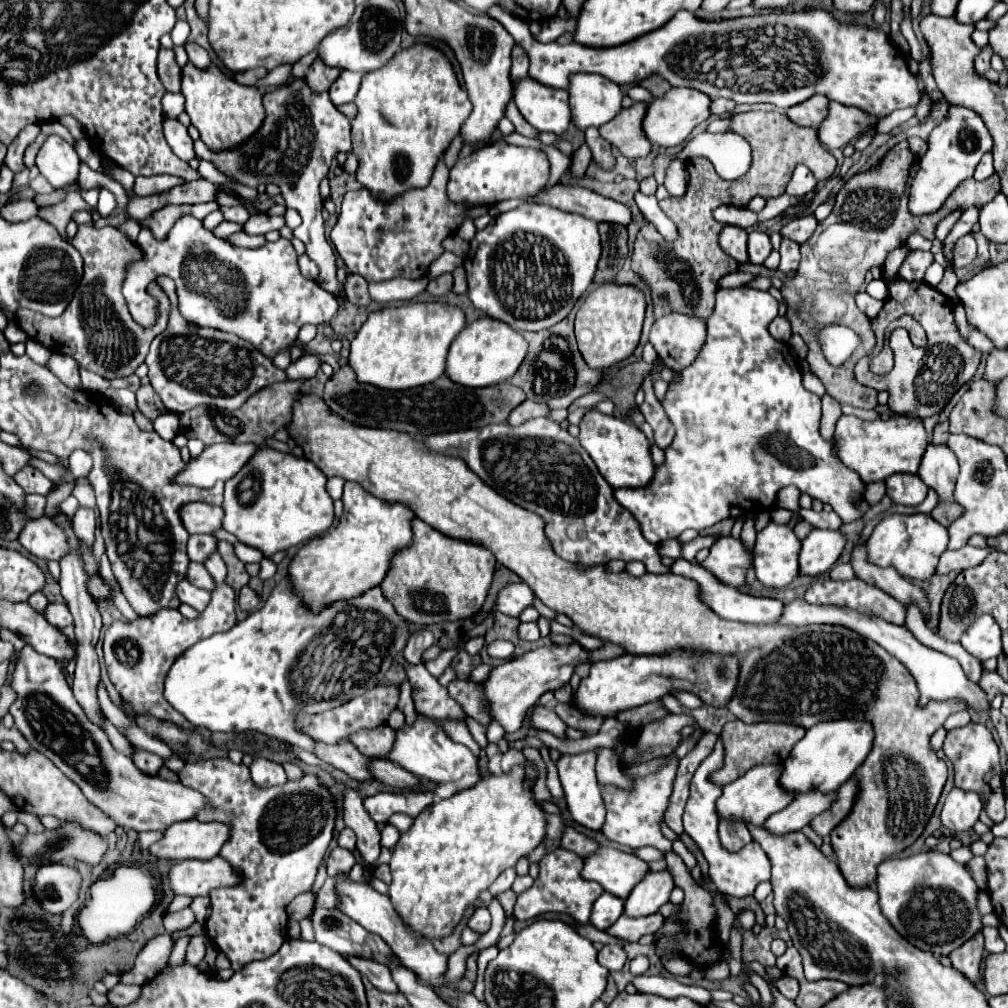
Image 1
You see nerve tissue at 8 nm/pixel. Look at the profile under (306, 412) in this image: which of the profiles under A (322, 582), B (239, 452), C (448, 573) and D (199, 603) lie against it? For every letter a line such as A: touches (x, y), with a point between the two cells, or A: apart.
A: touches (381, 498)
B: apart
C: touches (458, 537)
D: apart

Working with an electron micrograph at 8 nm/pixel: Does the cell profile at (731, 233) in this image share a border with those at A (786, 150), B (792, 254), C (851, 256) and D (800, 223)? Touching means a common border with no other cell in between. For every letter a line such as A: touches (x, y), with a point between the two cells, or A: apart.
A: touches (719, 242)
B: apart
C: apart
D: apart

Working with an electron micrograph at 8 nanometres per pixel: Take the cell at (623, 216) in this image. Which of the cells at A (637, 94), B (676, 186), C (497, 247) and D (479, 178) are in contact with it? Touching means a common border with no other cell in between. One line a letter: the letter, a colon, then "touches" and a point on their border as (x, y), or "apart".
A: apart
B: apart
C: touches (566, 211)
D: touches (540, 191)

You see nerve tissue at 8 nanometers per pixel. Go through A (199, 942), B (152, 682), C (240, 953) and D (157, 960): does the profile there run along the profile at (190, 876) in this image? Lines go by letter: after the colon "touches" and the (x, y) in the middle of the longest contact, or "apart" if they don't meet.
A: apart
B: apart
C: touches (232, 868)
D: apart

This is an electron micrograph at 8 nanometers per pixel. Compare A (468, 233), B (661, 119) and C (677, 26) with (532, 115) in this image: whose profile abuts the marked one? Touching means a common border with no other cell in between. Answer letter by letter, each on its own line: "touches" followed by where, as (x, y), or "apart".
A: apart
B: apart
C: touches (545, 85)

